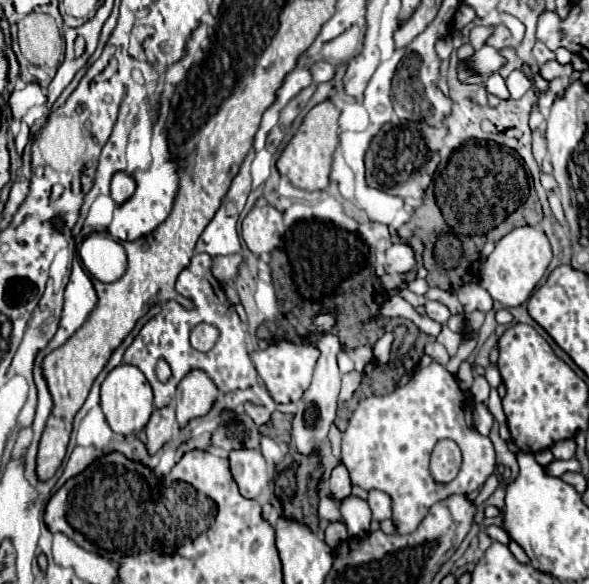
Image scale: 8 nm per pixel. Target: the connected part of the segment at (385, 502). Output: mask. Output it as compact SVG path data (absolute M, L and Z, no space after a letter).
M371 490L369 492L369 498L367 498L367 504L373 512L373 520L387 520L393 516L393 510L391 510L391 498L385 494L385 492L379 492L379 490Z

